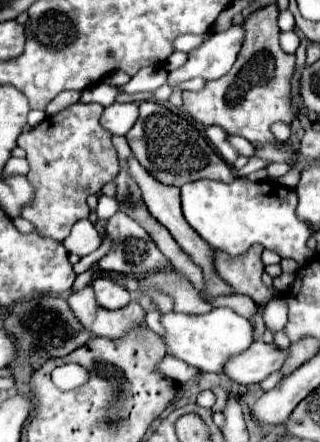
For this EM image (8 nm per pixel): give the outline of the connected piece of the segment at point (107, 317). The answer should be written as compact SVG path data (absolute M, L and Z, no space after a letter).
M91 286L69 294L67 304L91 336L119 340L137 326L145 324L145 310L137 302L129 302L123 310L103 310L97 306Z

